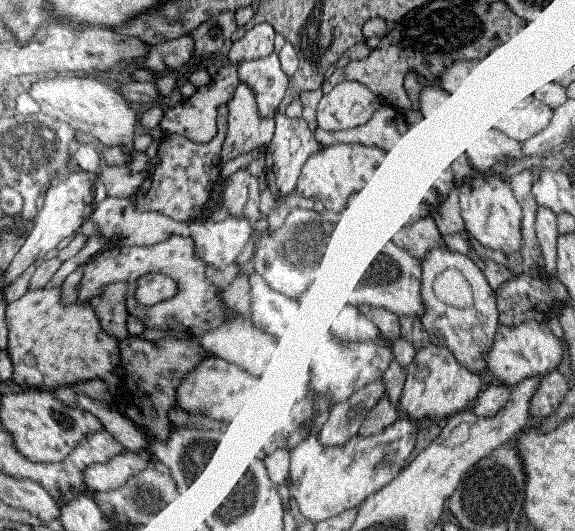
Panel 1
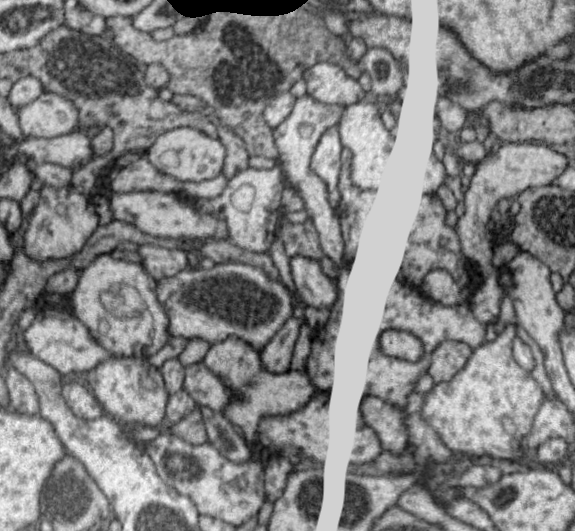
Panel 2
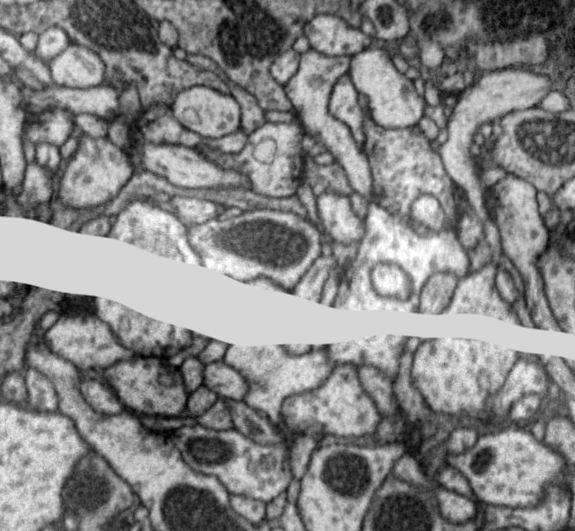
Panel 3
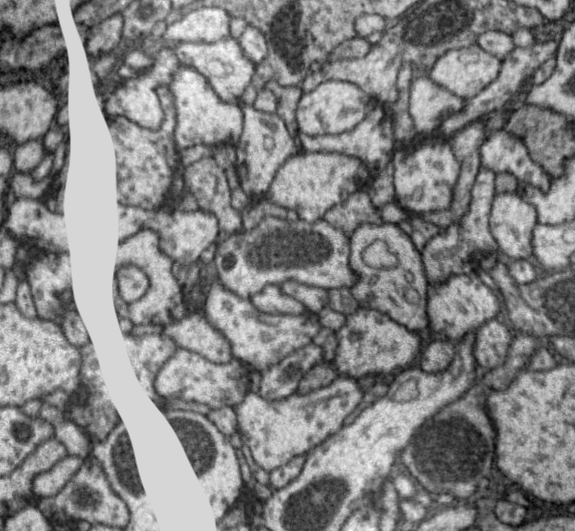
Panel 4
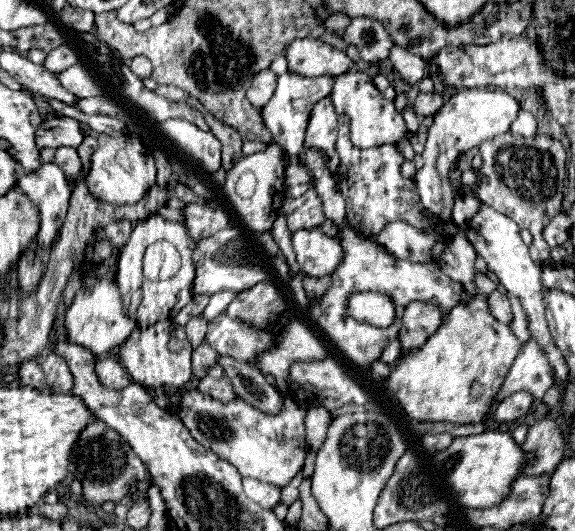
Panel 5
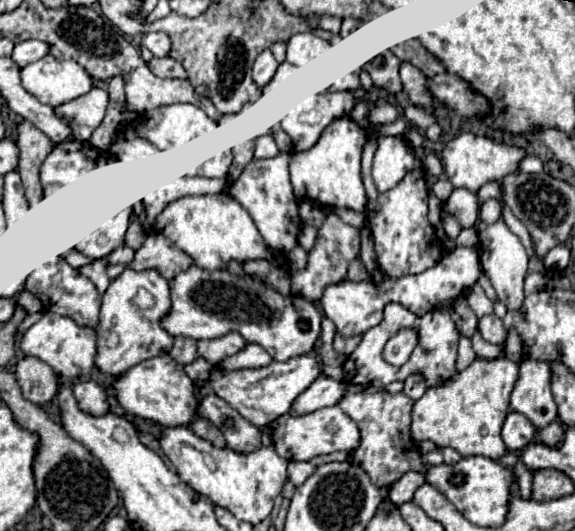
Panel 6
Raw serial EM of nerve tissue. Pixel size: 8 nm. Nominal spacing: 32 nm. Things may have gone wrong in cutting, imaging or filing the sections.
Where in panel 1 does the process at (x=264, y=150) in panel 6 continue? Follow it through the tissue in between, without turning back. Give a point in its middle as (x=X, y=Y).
(x=295, y=109)

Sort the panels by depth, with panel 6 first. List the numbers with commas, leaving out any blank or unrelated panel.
6, 4, 1, 5, 2, 3

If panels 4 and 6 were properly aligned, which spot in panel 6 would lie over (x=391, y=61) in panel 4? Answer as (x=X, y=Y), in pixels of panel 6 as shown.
(x=130, y=77)

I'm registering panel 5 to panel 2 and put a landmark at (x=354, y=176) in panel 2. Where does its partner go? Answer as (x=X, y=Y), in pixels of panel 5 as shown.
(x=353, y=138)

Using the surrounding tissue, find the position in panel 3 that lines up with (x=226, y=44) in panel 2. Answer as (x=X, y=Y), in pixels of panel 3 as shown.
(x=226, y=4)

